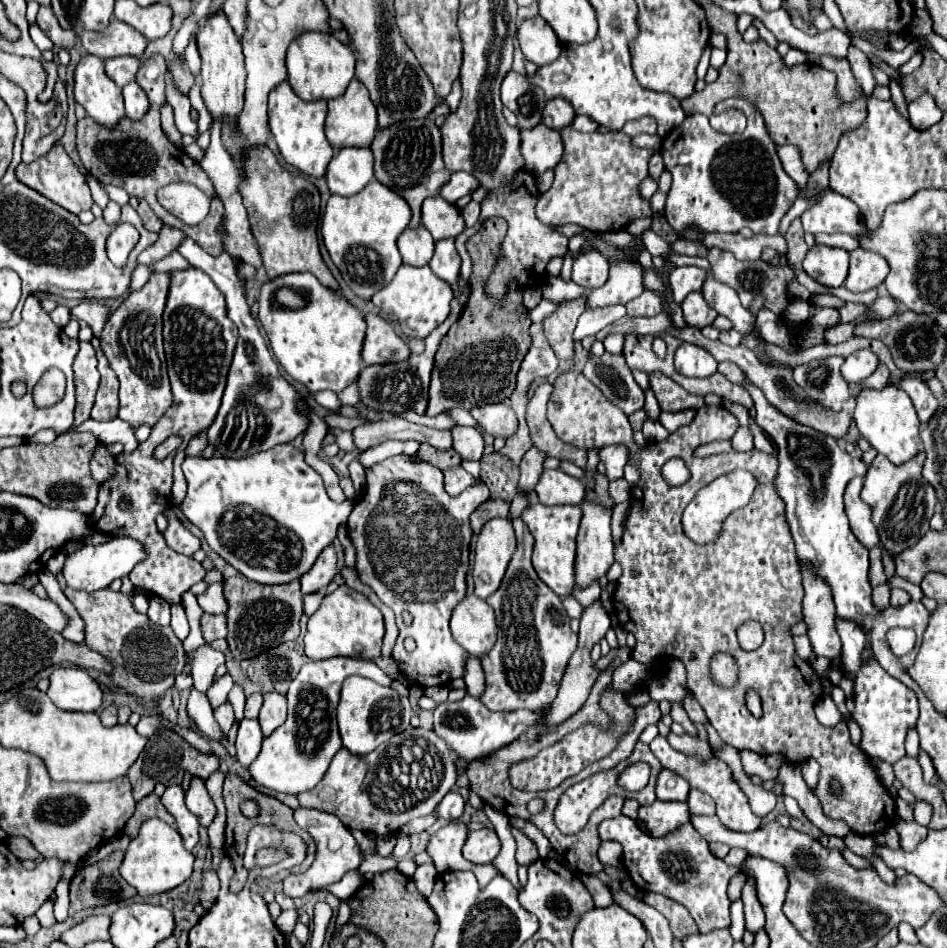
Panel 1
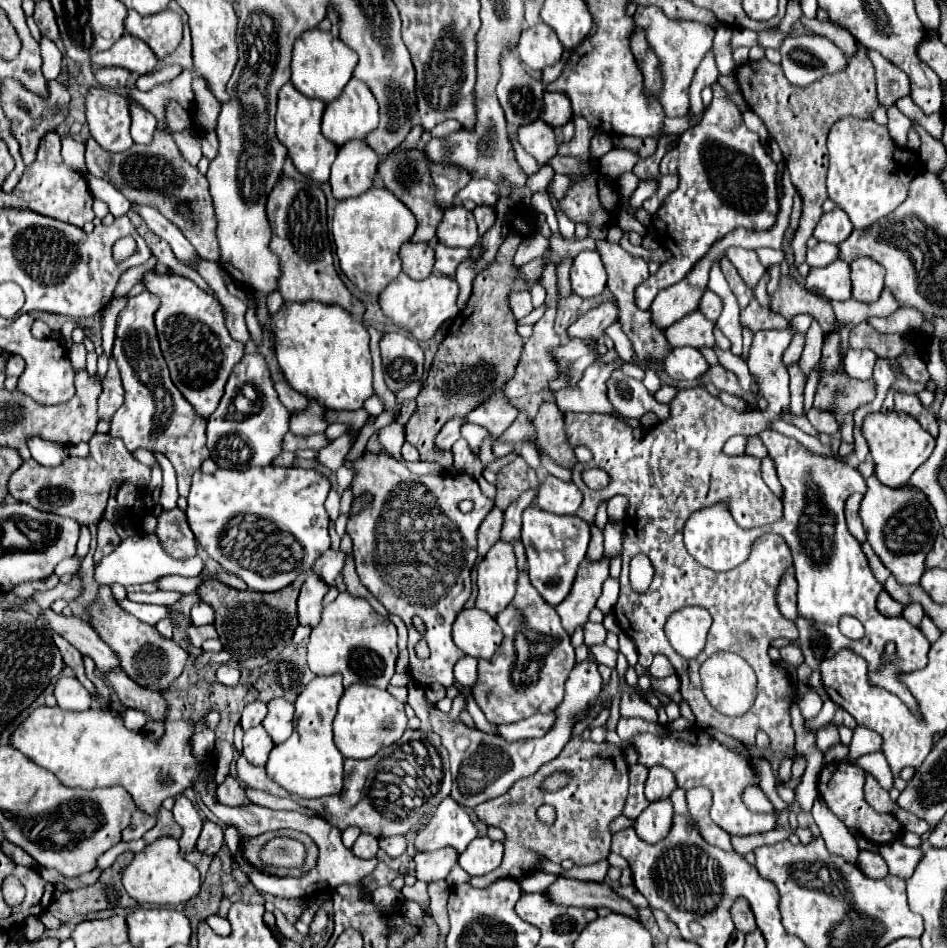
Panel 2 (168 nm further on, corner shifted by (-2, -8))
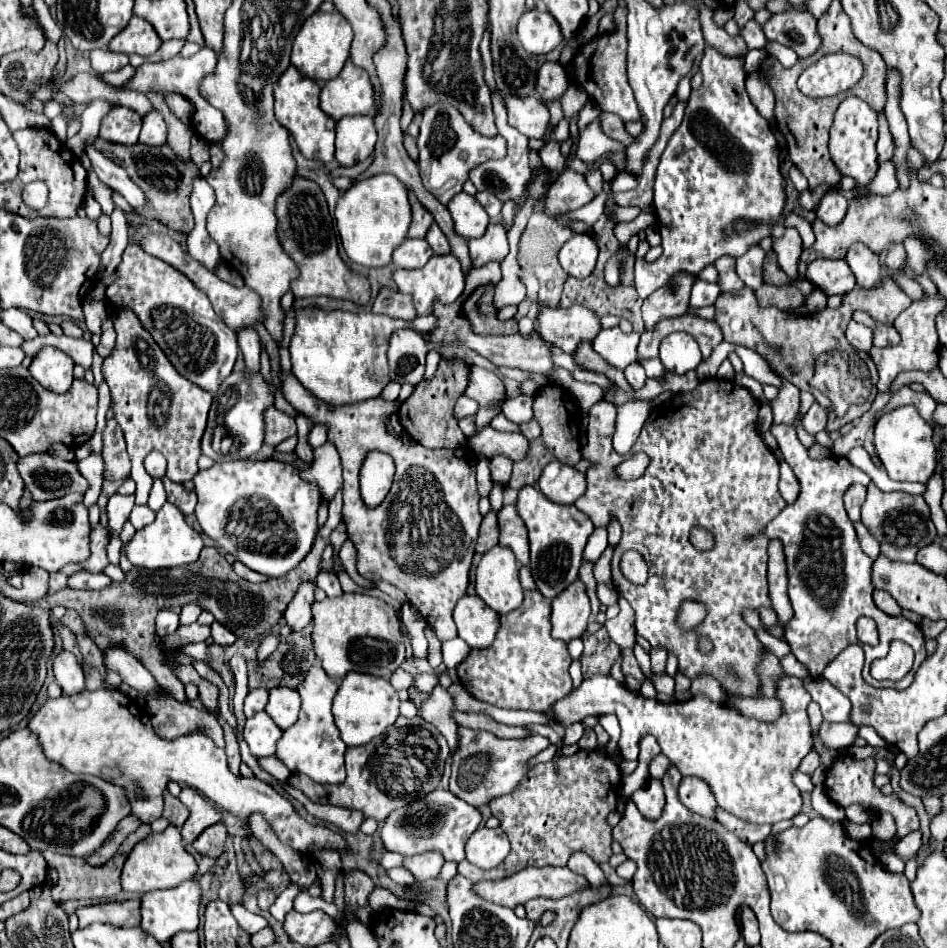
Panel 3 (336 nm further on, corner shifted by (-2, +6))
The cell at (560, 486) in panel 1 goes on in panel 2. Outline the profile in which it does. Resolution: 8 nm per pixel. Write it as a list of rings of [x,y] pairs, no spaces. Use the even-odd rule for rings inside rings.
[[[547,476],[537,494],[537,506],[551,514],[575,514],[581,506],[583,494],[573,482],[563,482]]]

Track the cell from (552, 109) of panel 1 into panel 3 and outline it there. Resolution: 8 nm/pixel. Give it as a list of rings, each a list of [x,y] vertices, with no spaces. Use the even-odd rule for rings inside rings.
[[[545,62],[537,72],[537,94],[541,100],[557,100],[569,86],[565,68],[559,62]]]

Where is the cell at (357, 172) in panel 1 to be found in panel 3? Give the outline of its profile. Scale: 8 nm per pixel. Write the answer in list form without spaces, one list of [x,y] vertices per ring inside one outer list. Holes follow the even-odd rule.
[[[361,114],[353,118],[341,118],[337,122],[335,160],[341,166],[353,166],[363,162],[375,148],[377,130],[373,126],[373,114]]]

